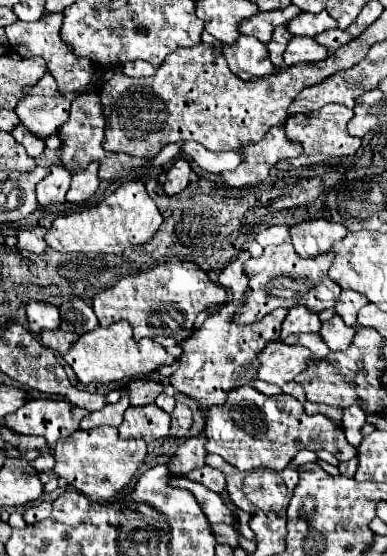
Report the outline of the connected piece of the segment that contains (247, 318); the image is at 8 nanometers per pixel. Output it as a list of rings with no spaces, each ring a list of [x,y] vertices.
[[[280,243],[280,245],[270,245],[264,249],[264,255],[258,259],[248,259],[244,263],[244,271],[250,275],[250,283],[246,289],[246,303],[242,309],[236,311],[234,321],[242,325],[258,323],[268,315],[270,311],[278,307],[296,307],[296,305],[306,305],[312,311],[322,311],[328,307],[334,307],[336,301],[340,299],[342,287],[328,277],[328,269],[334,261],[334,253],[324,253],[314,259],[302,259],[294,251],[292,243]]]

